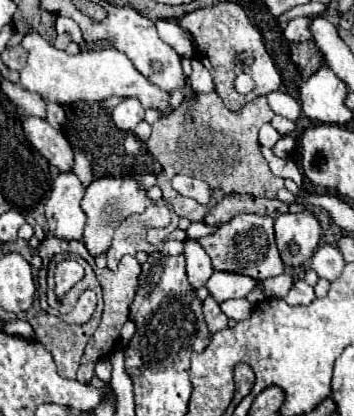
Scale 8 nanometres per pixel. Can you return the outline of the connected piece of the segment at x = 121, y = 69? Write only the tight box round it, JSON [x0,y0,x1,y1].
[20,33,174,115]

